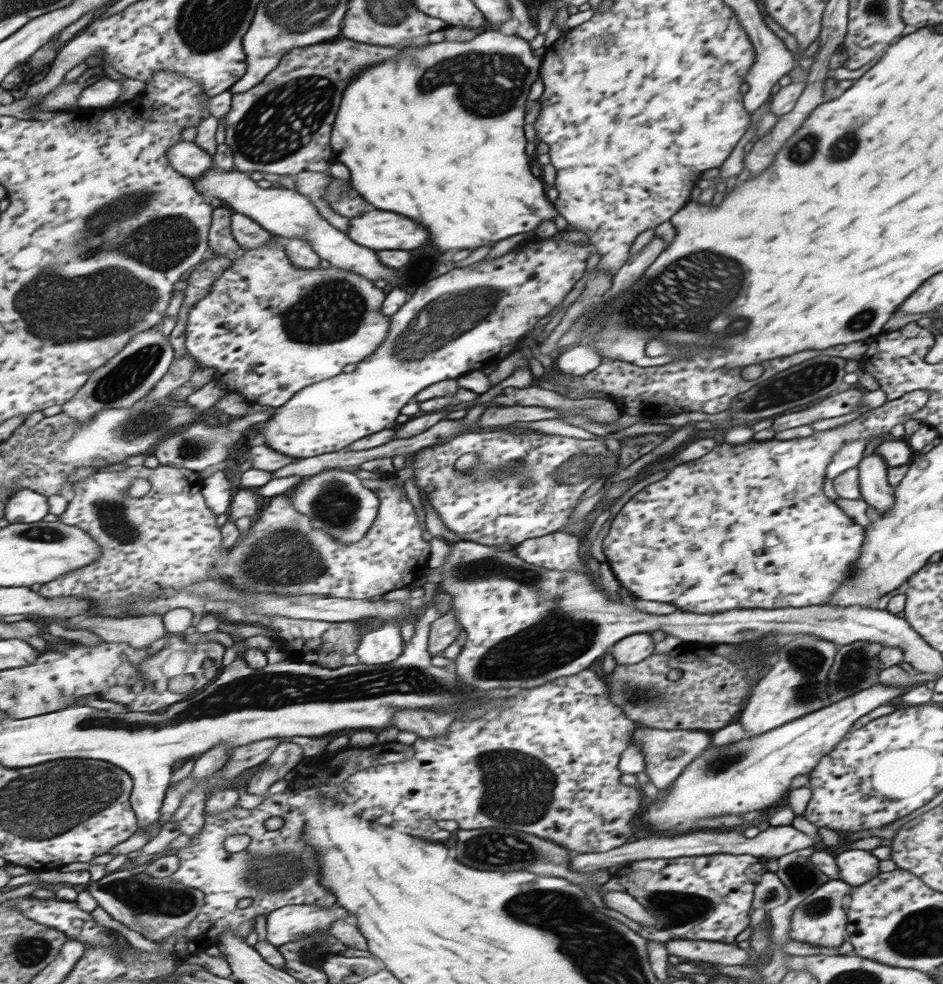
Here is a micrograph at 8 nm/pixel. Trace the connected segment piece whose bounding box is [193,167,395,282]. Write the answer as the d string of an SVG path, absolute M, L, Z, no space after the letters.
M216 167L211 168L203 178L193 179L196 189L203 196L217 197L224 200L234 212L246 214L256 220L258 227L267 229L273 235L285 237L303 237L311 241L313 249L322 259L327 260L331 266L345 270L355 270L355 273L369 278L369 280L395 280L395 270L381 268L383 264L375 264L375 254L367 248L361 248L357 242L351 242L346 232L337 230L327 218L320 215L320 210L311 202L308 196L295 189L283 189L274 185L270 188L259 188L251 180L248 173L239 170L221 171Z

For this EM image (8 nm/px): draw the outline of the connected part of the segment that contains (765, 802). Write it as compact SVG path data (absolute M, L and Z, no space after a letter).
M873 683L869 688L829 703L823 709L763 732L759 736L745 736L732 744L719 748L707 747L690 764L658 799L647 805L641 821L653 831L689 832L703 828L695 820L719 815L736 814L759 810L775 804L789 788L789 782L797 774L809 774L815 762L827 754L841 740L851 724L863 714L901 696L910 687L907 685L883 685Z

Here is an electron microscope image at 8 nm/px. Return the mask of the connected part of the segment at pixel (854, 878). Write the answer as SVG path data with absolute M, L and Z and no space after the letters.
M845 850L834 858L837 866L838 879L852 888L867 883L874 878L877 870L877 858L873 858L865 850Z

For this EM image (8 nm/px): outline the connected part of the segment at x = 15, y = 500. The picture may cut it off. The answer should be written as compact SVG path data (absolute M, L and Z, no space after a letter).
M21 489L13 493L5 509L5 518L10 524L42 522L47 514L47 496L31 489Z

